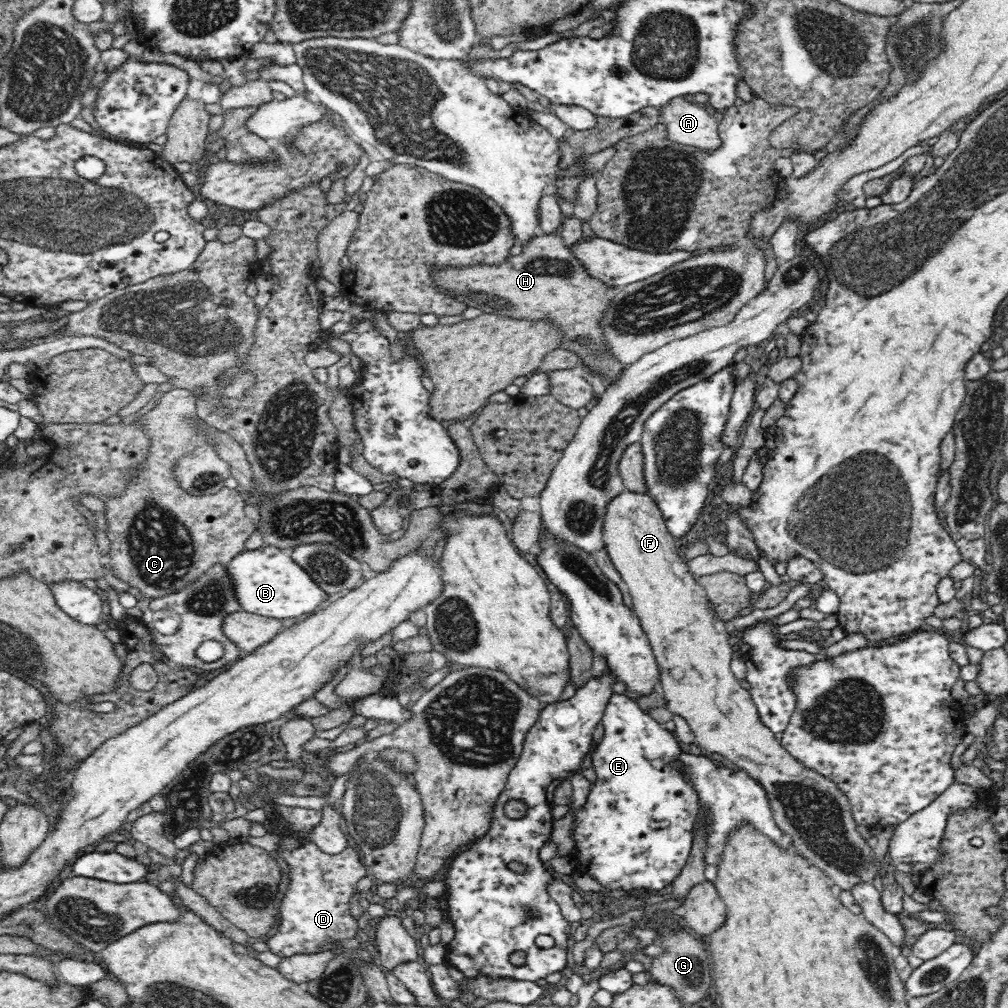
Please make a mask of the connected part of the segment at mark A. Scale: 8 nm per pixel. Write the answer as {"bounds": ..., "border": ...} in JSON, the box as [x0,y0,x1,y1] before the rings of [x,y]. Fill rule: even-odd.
{"bounds":[660,96,719,151],"border":[[[676,96],[660,107],[660,114],[670,140],[701,151],[719,147],[719,123],[692,97]]]}

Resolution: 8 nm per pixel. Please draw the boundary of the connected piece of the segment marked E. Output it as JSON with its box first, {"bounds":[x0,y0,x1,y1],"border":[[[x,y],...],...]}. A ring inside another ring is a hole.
{"bounds":[573,693,699,895],"border":[[[615,693],[610,698],[603,717],[601,718],[600,725],[604,727],[604,740],[602,740],[600,744],[597,744],[596,748],[590,752],[592,766],[596,772],[596,782],[591,786],[590,796],[588,796],[586,805],[577,810],[574,823],[575,827],[573,828],[576,854],[580,860],[579,864],[586,866],[588,874],[590,874],[592,878],[596,878],[600,884],[604,884],[606,888],[610,888],[610,890],[624,888],[624,890],[628,890],[631,895],[633,888],[640,888],[644,891],[669,889],[671,882],[680,874],[680,870],[682,870],[682,867],[686,864],[686,860],[689,859],[690,851],[694,843],[692,830],[699,808],[696,792],[690,787],[690,783],[686,781],[682,769],[680,769],[678,763],[676,763],[676,756],[682,751],[681,743],[673,732],[663,728],[656,719],[644,713],[634,700],[628,698],[628,696],[625,696],[623,693]]]}

